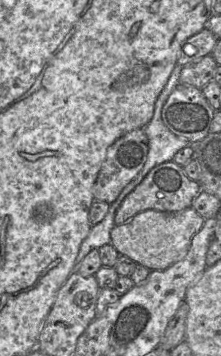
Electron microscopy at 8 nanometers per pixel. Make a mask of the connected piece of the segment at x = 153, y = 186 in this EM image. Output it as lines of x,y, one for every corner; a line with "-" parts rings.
174,161
155,166
149,171
142,182
137,185
122,201
115,213
115,225
122,225
131,220
136,214
146,210
161,212
178,212
190,208
193,200
201,192
197,182
189,179
183,167

